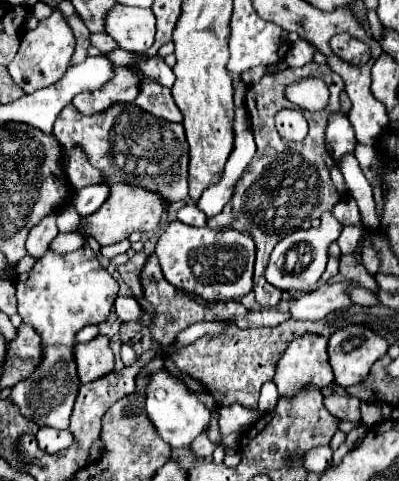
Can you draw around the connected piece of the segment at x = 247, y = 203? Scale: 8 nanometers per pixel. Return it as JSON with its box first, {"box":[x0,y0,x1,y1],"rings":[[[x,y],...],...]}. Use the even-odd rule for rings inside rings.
{"box":[208,63,346,307],"rings":[[[308,63],[298,69],[286,69],[276,75],[264,75],[258,83],[248,87],[246,95],[246,109],[252,123],[252,133],[256,139],[256,155],[250,161],[248,169],[242,173],[240,181],[236,183],[234,197],[228,201],[228,205],[218,213],[216,217],[208,219],[208,227],[214,231],[222,229],[238,229],[242,233],[248,233],[256,243],[256,265],[254,265],[254,293],[256,303],[260,307],[276,307],[282,291],[270,285],[264,277],[266,265],[270,261],[270,253],[276,247],[276,243],[286,237],[288,233],[296,229],[308,229],[310,221],[314,217],[320,217],[324,211],[334,209],[342,197],[346,197],[346,183],[338,169],[338,165],[324,153],[324,125],[328,121],[328,113],[343,113],[338,98],[344,90],[342,77],[334,73],[328,65]],[[304,77],[318,77],[330,87],[330,105],[322,111],[306,111],[304,117],[310,125],[310,131],[304,141],[294,143],[280,137],[274,125],[274,115],[290,107],[290,101],[284,95],[284,89],[290,83],[296,83]]]}

